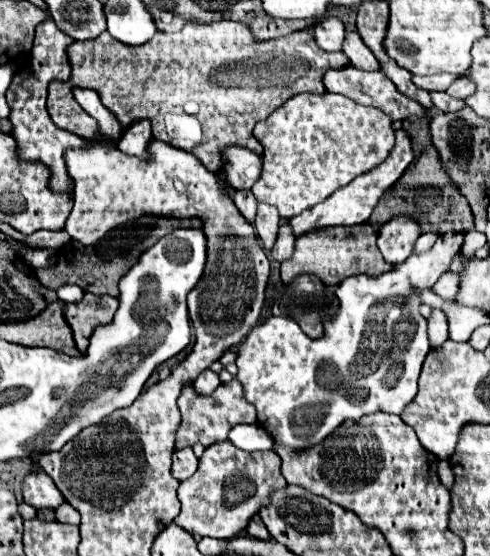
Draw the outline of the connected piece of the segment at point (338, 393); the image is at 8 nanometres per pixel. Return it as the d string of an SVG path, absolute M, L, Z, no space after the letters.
M447 232L443 236L437 238L433 250L429 254L421 254L421 256L409 256L403 264L395 266L391 272L385 272L377 278L373 276L351 276L347 280L343 280L339 286L337 286L337 298L339 298L339 310L337 314L327 320L327 326L325 326L325 336L323 338L317 338L317 340L309 340L307 334L297 326L297 322L289 320L289 318L281 318L281 316L271 316L269 320L265 320L263 324L259 324L257 328L251 330L251 334L245 338L245 342L237 348L239 352L239 358L237 358L237 378L239 382L243 384L243 390L245 390L245 400L251 402L257 410L257 422L261 428L265 428L269 432L269 436L273 438L275 444L279 446L289 446L289 448L295 448L295 450L307 450L309 446L315 446L317 442L325 440L325 436L333 434L333 430L337 426L341 426L345 420L359 420L361 416L365 414L373 414L373 412L387 412L387 414L401 414L403 408L415 398L417 394L417 380L419 380L419 372L421 372L421 366L423 366L423 360L427 356L427 352L431 350L429 346L429 340L427 340L427 322L425 318L419 314L419 298L411 292L413 286L417 288L431 288L437 278L447 270L451 258L457 254L459 250L459 244L461 244L461 234L459 232Z

